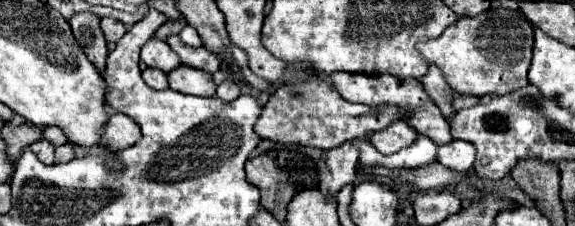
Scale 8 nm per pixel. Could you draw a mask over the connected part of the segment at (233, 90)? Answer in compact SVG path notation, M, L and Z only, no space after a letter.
M226 79L224 83L218 85L216 97L222 99L222 101L234 101L236 97L240 97L240 87L238 87L238 83L232 81L232 79Z

